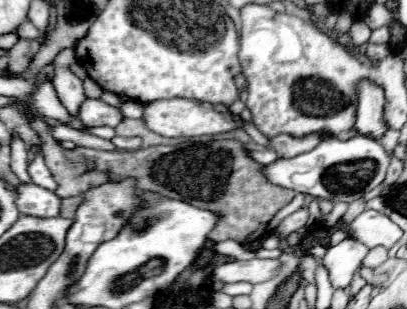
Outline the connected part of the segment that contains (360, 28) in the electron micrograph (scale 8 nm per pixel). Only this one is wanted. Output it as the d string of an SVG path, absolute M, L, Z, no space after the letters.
M355 22L353 26L351 26L351 30L349 30L349 36L351 36L351 42L357 46L357 44L365 44L367 40L369 40L369 34L371 34L371 30L369 30L369 26L365 24L365 22Z

